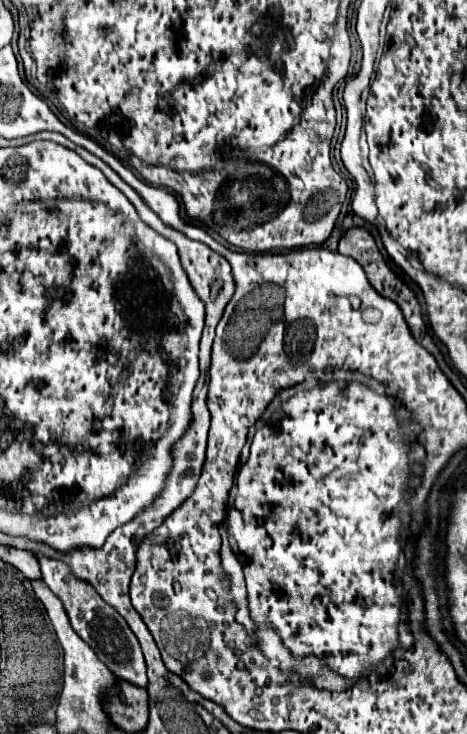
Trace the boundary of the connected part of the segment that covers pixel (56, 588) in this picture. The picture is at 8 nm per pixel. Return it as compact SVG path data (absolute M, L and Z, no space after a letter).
M39 555L39 565L41 565L41 579L49 585L49 589L63 601L65 611L71 619L71 625L75 633L95 649L99 659L109 667L109 671L115 677L121 677L133 685L145 687L147 685L147 675L145 675L145 659L139 647L137 637L125 623L125 619L111 607L107 605L101 595L95 591L95 587L89 587L87 581L81 581L79 577L73 575L73 571L63 563L55 559L47 559L45 555Z

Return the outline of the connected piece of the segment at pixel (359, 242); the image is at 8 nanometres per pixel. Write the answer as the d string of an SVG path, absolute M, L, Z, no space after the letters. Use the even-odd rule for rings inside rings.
M353 227L353 229L345 231L343 237L339 239L339 253L347 255L347 257L353 257L353 259L363 267L363 271L367 273L367 279L369 279L369 283L373 285L373 289L375 289L381 297L391 299L391 301L395 301L395 303L399 305L399 309L401 309L401 313L403 313L407 325L409 325L411 331L415 333L415 339L417 339L419 343L423 343L423 347L427 347L429 351L431 351L431 349L437 349L435 343L433 343L433 339L431 339L431 335L429 335L429 331L427 331L427 327L425 327L423 313L421 313L421 305L419 305L415 293L387 267L383 255L379 253L379 249L377 249L377 245L375 245L373 235L371 235L367 229L363 229L363 227ZM415 327L419 327L419 329L415 329Z

